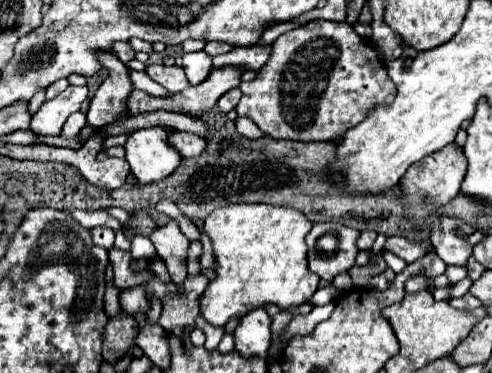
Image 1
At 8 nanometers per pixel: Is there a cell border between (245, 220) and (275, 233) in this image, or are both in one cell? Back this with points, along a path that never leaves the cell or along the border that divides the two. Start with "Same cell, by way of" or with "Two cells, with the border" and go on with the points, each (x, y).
Same cell, by way of (260, 229)

